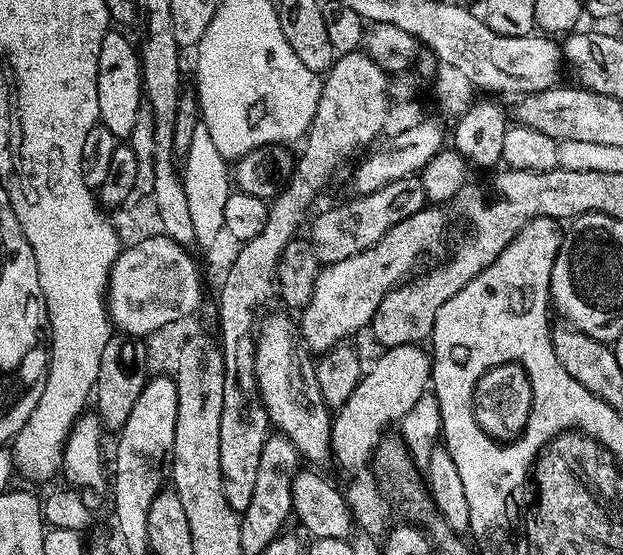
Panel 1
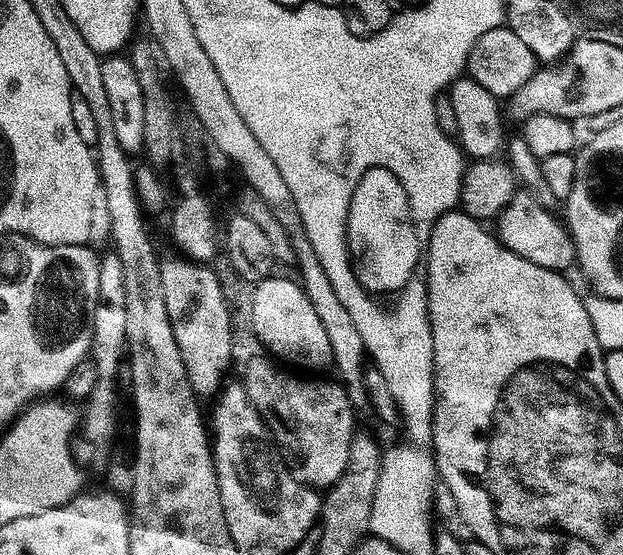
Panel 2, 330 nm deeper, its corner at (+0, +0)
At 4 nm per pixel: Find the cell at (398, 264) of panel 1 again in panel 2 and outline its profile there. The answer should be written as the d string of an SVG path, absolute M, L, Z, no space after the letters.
M526 190L517 191L512 204L500 216L498 221L498 239L514 254L526 258L526 262L534 262L534 266L542 266L551 272L567 273L567 268L575 269L576 243L563 219L556 220L557 213L551 208L543 208Z

